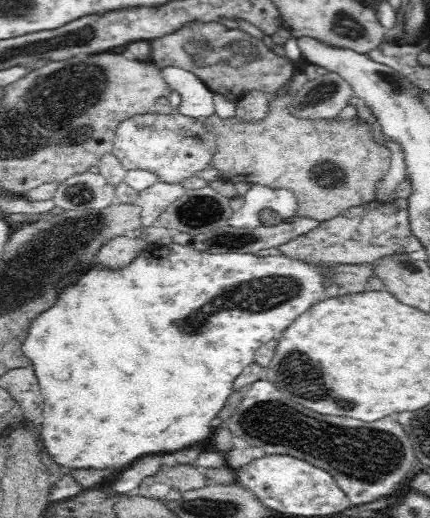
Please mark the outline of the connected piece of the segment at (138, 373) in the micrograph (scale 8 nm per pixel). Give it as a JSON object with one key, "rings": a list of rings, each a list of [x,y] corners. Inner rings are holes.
{"rings":[[[171,242],[167,245],[147,245],[137,259],[133,259],[129,265],[121,269],[107,269],[107,267],[91,267],[89,273],[63,287],[57,295],[57,301],[39,313],[27,327],[22,339],[21,347],[18,348],[22,357],[25,357],[27,366],[35,371],[35,378],[39,383],[39,394],[43,411],[38,420],[42,445],[49,455],[63,467],[71,469],[83,469],[83,467],[121,467],[131,461],[135,461],[139,455],[157,453],[157,451],[177,451],[183,449],[199,439],[209,437],[207,423],[217,415],[217,411],[225,405],[225,399],[231,394],[231,383],[241,373],[241,369],[247,368],[249,363],[254,363],[255,351],[271,339],[277,339],[291,323],[303,311],[309,309],[315,302],[324,297],[325,284],[321,274],[320,264],[305,259],[299,259],[285,252],[279,255],[267,255],[259,257],[249,252],[211,252],[197,249],[189,245],[181,245]],[[203,305],[209,307],[207,323],[209,327],[201,335],[193,335],[191,327],[187,323],[197,323],[201,319]]]}

